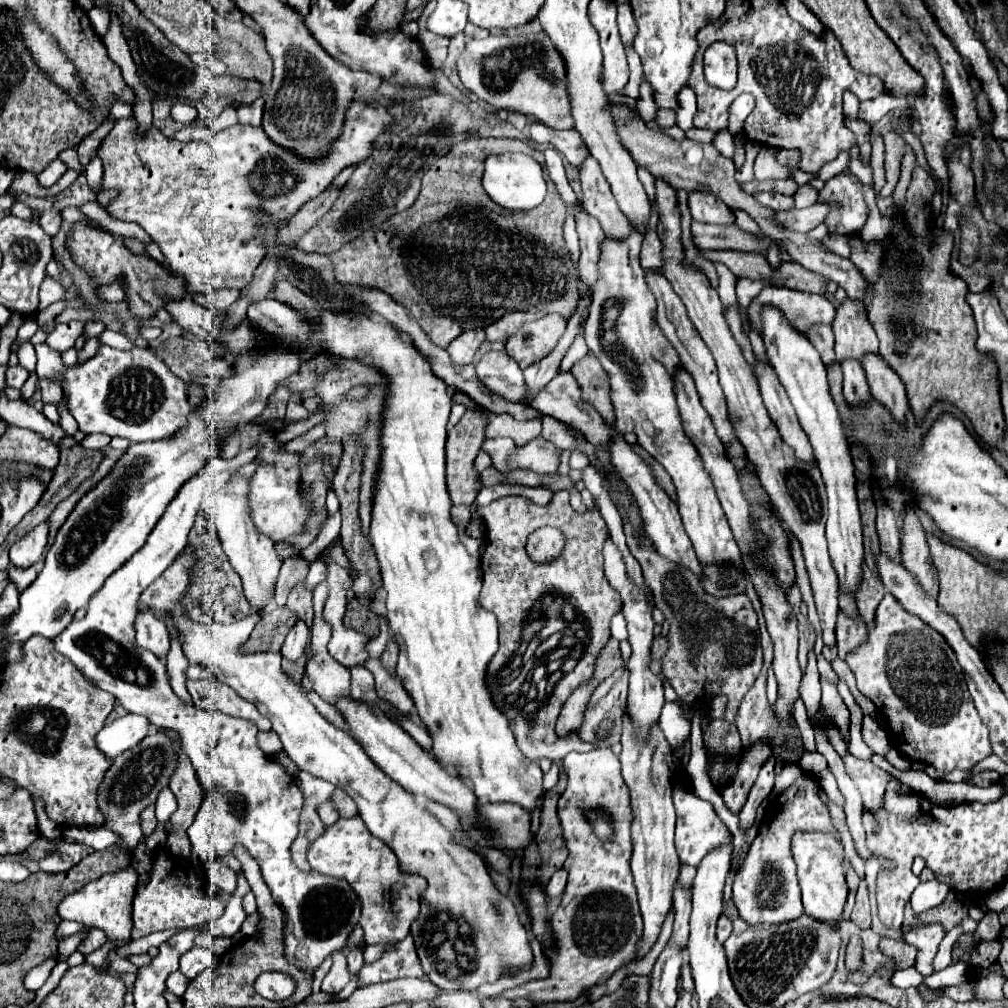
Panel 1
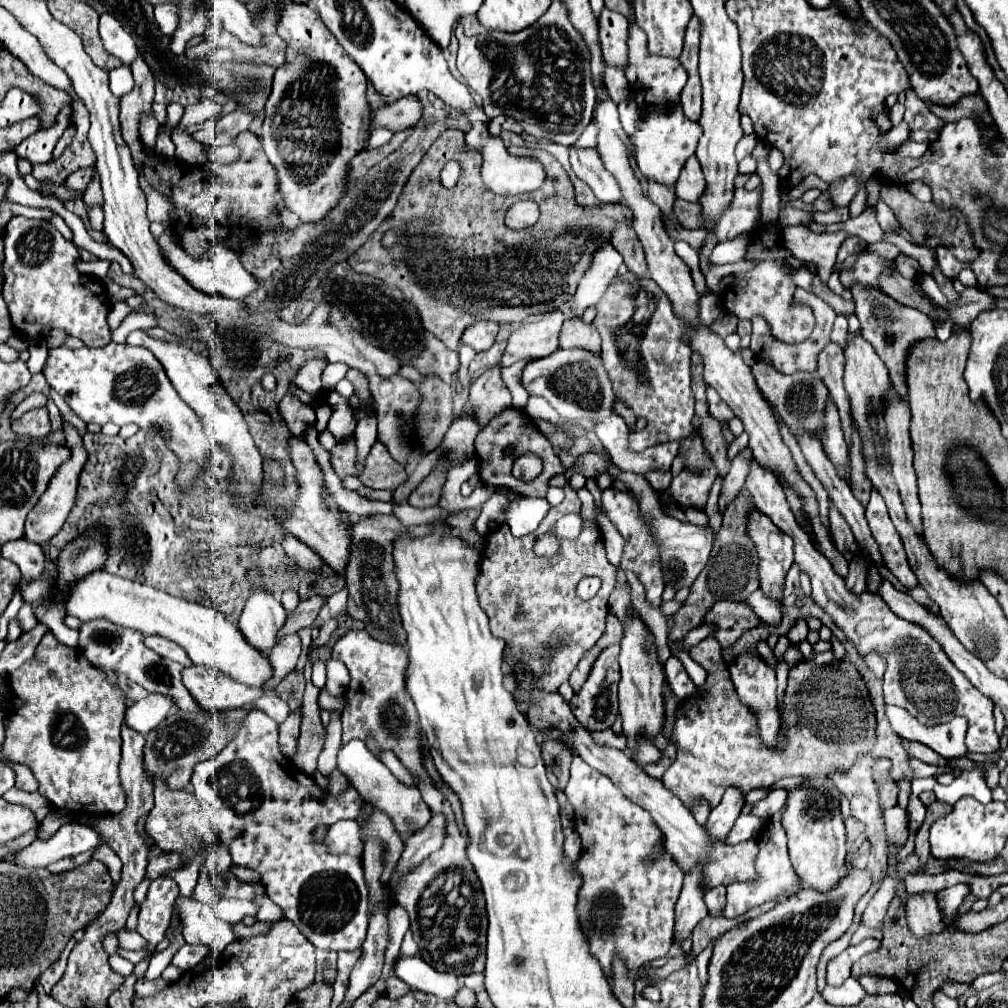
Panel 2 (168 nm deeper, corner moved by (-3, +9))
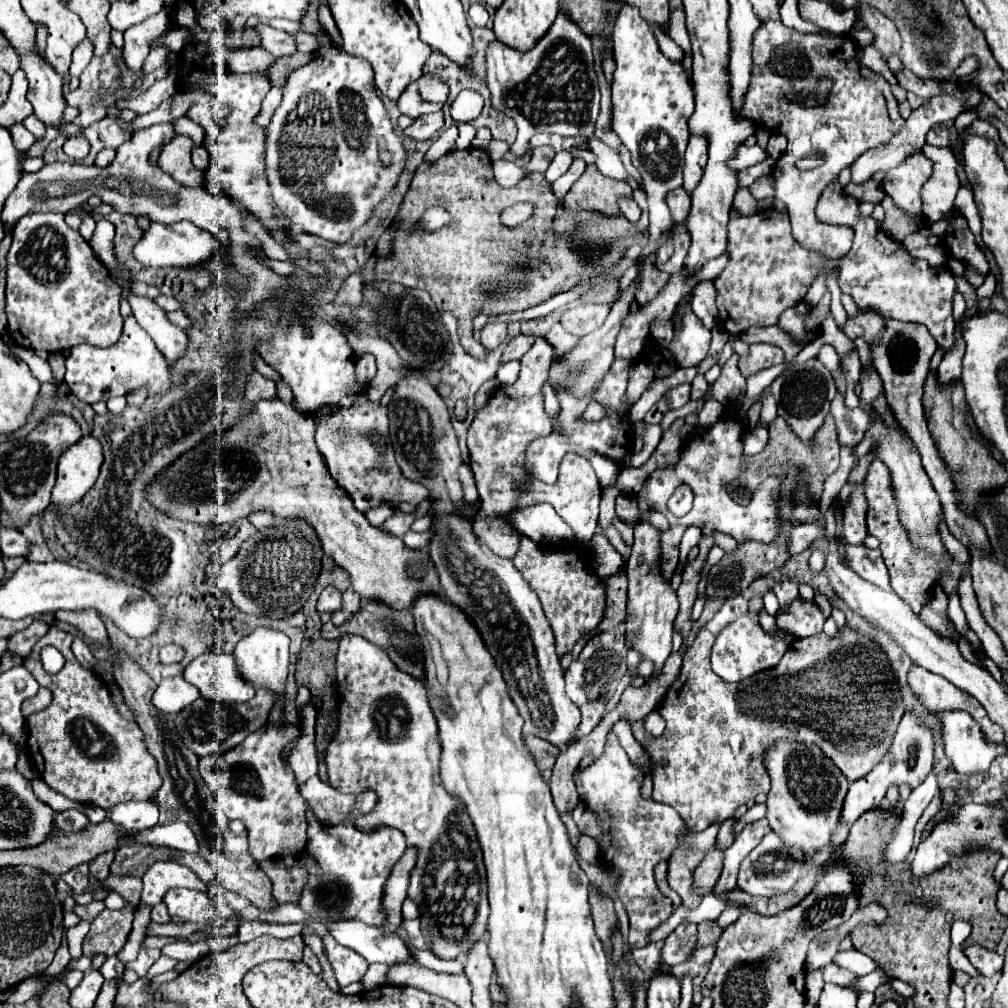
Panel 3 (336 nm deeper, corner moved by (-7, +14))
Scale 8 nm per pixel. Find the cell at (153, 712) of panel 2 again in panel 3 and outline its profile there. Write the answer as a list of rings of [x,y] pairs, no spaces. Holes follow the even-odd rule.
[[[170,676],[158,684],[152,700],[156,708],[160,708],[160,712],[178,714],[182,708],[190,706],[198,696],[200,692],[196,686],[186,682],[182,676]]]

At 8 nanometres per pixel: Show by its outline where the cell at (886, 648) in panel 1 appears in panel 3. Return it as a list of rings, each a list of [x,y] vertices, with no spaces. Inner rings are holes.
[[[912,666],[908,674],[908,682],[912,690],[920,696],[924,706],[932,710],[966,710],[984,728],[984,734],[990,740],[996,742],[1004,740],[1004,730],[988,718],[982,704],[978,700],[972,700],[972,696],[964,694],[964,690],[956,688],[942,676],[936,676],[920,666]]]

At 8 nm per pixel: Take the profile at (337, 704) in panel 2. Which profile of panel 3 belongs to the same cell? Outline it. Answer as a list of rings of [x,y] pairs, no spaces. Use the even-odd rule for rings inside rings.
[[[310,702],[304,708],[304,732],[288,758],[290,768],[298,778],[296,780],[298,786],[302,786],[310,776],[318,774],[318,758],[314,748],[314,720],[316,720],[316,708],[314,708],[314,702]]]

